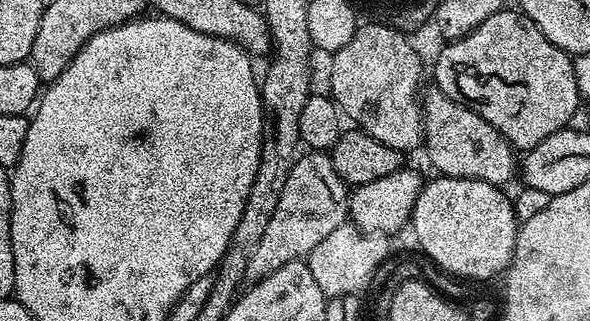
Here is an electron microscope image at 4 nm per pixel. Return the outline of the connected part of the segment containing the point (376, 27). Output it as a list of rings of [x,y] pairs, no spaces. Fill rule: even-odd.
[[[363,23],[352,40],[331,55],[330,62],[330,96],[351,123],[400,153],[421,147],[424,119],[419,96],[424,71],[401,29],[389,23]]]

